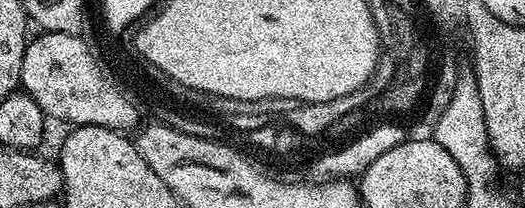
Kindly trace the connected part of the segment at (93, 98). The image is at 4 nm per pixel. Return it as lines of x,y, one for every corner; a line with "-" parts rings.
52,30
36,35
36,38
34,35
28,41
25,48
19,80
22,89
33,100
37,100
48,119
71,122
67,124
72,127
104,126
120,132
134,131
140,125
141,110
132,110
115,89
112,89
96,65
96,51
83,36

